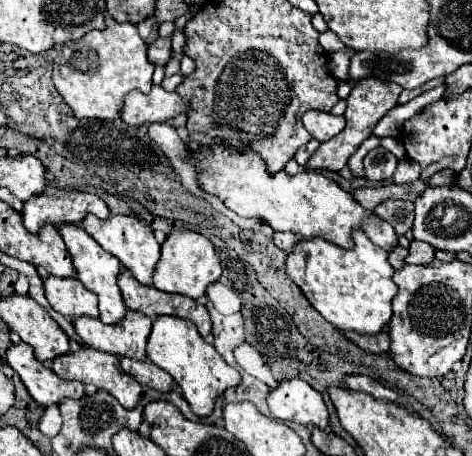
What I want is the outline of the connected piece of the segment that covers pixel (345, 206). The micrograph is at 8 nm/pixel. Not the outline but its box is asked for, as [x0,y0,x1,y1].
[190,146,374,248]

